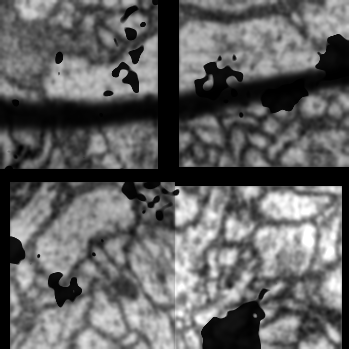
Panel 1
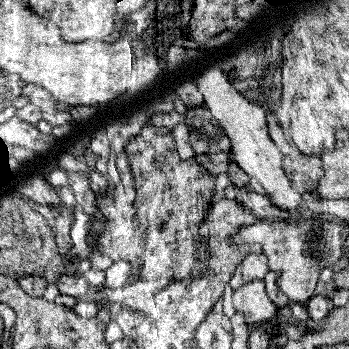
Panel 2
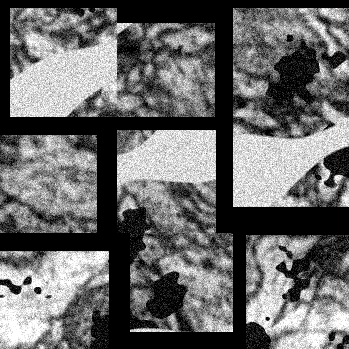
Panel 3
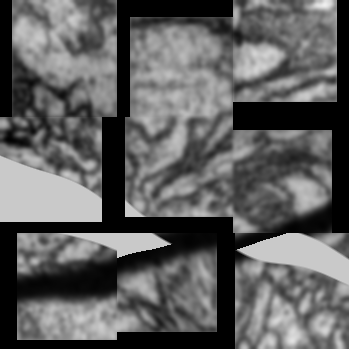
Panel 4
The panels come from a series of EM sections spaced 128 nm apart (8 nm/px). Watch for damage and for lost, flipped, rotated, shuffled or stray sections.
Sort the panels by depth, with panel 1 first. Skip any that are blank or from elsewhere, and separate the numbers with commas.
1, 4, 3, 2

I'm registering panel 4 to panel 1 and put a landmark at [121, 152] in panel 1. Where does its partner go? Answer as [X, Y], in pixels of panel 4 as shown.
[232, 212]

